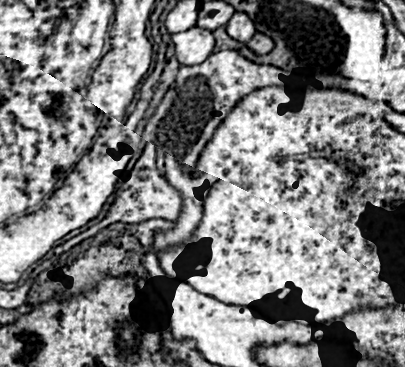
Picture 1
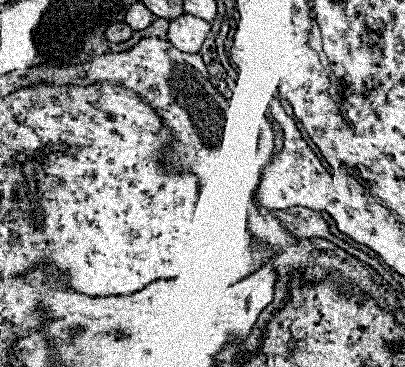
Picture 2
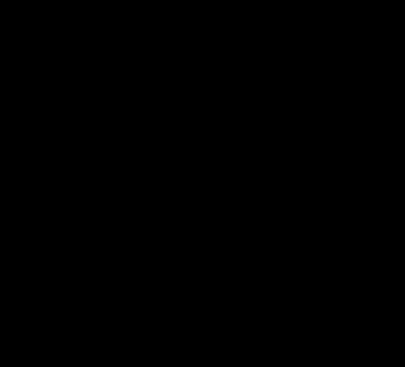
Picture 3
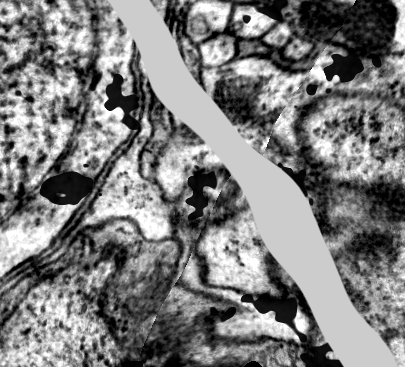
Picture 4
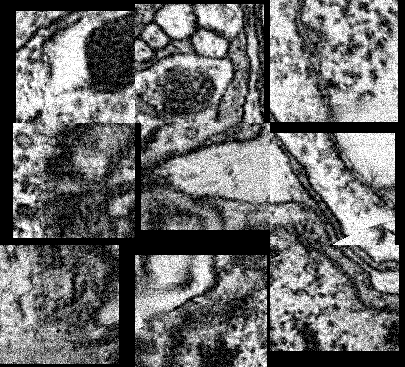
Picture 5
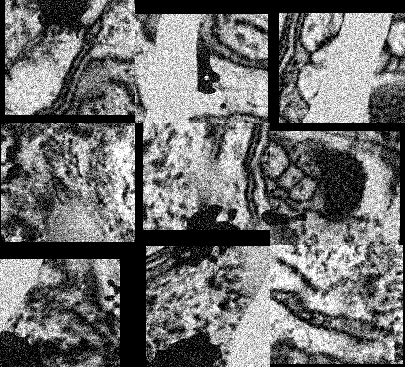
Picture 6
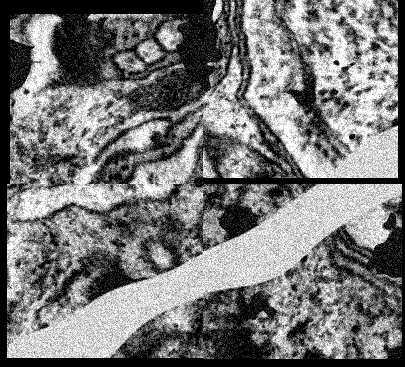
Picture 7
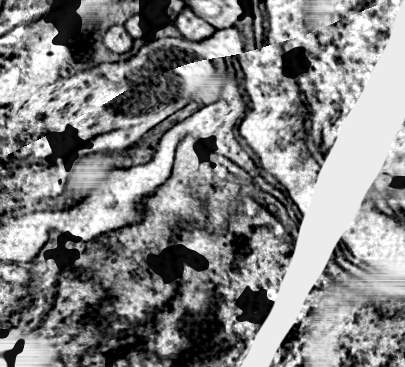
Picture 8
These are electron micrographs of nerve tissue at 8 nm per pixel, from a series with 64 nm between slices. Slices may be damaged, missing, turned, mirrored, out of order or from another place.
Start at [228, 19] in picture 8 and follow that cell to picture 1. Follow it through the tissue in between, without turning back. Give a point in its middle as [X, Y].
[184, 17]

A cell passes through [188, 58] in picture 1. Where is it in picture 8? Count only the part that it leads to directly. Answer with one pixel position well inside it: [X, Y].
[192, 28]

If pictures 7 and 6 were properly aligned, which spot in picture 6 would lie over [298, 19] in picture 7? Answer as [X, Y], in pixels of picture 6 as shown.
[200, 148]

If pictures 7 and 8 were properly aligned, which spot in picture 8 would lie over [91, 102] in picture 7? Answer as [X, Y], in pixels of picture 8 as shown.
[91, 89]

